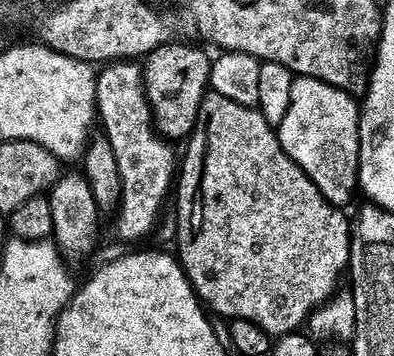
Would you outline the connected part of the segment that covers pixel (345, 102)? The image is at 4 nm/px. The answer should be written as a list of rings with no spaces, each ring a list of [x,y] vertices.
[[[295,77],[290,89],[288,112],[284,120],[277,123],[278,143],[288,152],[288,156],[316,184],[318,191],[335,208],[341,206],[356,194],[358,185],[358,111],[359,103],[355,95],[344,92],[324,80]]]

